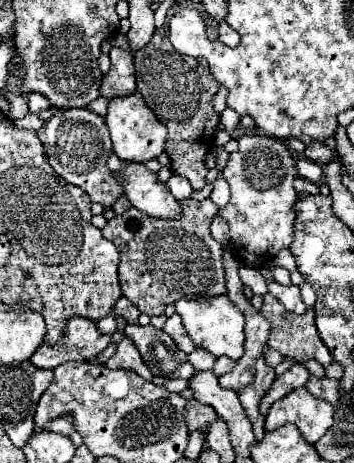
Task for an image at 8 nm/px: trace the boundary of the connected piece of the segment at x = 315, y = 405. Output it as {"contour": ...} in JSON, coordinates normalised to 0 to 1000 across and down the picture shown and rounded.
{"contour":[[[862,836],[822,844],[805,853],[805,862],[788,862],[760,883],[760,896],[749,905],[749,927],[771,931],[805,914],[828,914],[845,922],[850,940],[884,961],[895,957],[918,931],[941,918],[941,875],[929,875],[918,862],[884,857]]]}

